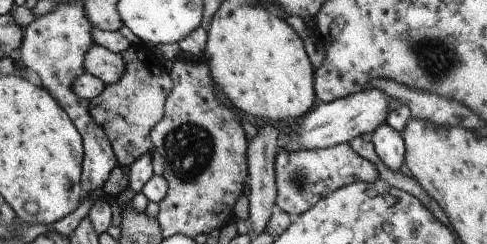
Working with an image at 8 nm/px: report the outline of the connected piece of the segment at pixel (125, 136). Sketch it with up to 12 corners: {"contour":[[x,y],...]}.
{"contour":[[132,44],[117,82],[89,101],[118,165],[154,152],[173,81]]}

